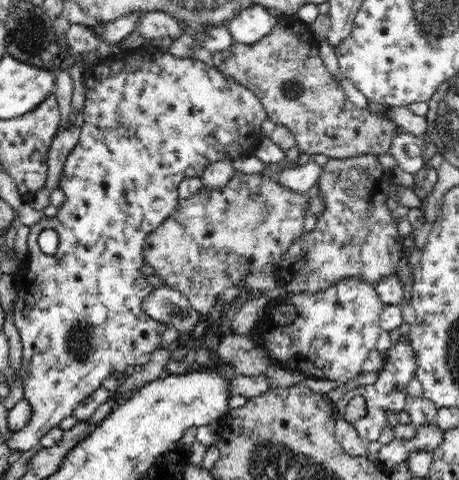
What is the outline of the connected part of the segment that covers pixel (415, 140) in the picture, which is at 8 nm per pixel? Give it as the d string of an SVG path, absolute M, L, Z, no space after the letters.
M400 128L398 134L394 134L389 154L395 158L400 168L414 175L424 168L424 163L428 163L428 160L422 157L421 146L425 143L426 140L422 136L416 136Z

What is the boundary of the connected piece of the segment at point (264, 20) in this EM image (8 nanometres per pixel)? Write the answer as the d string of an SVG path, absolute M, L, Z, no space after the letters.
M254 3L239 11L224 26L234 37L234 42L254 44L274 28L278 19L279 17L268 13L266 7L260 7L260 5Z

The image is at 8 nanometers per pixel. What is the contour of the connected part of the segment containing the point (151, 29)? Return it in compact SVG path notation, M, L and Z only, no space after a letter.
M160 11L140 15L136 29L150 42L155 38L169 38L170 41L175 41L182 39L182 34L185 34L183 22Z

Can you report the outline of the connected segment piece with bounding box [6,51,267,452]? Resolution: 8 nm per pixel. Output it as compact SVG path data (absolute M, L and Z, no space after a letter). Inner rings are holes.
M169 51L163 54L160 52L152 54L152 60L144 60L138 68L134 68L132 64L128 68L122 66L120 70L116 68L116 64L100 64L100 66L95 65L89 68L85 80L83 119L84 125L81 126L78 144L68 155L58 184L66 195L66 200L58 207L56 216L42 218L38 223L29 227L28 262L24 267L26 274L22 274L24 278L16 282L18 288L24 288L24 292L18 292L20 294L18 300L25 300L25 302L16 302L13 311L14 325L20 333L23 347L19 374L23 382L24 400L30 403L32 416L22 430L11 433L11 437L6 441L11 452L14 450L28 452L30 448L36 447L44 434L59 426L64 418L71 416L78 404L102 387L102 382L111 374L123 372L127 366L144 365L153 357L152 352L159 348L160 331L164 327L161 322L155 321L143 310L143 301L155 290L152 285L148 284L145 275L141 272L142 266L146 265L146 259L142 256L146 237L150 236L170 214L174 213L180 199L177 190L184 178L200 179L200 174L204 172L202 168L210 166L210 163L229 160L231 163L238 164L240 158L248 152L249 144L256 144L256 140L263 140L260 127L262 122L267 119L267 112L252 90L248 90L240 82L234 82L233 78L218 71L218 68L212 66L212 63L205 64L200 60L194 62L194 60L190 60L190 57L182 57L180 60L180 58L170 56ZM45 228L56 230L58 233L58 250L56 250L56 254L50 254L50 256L40 252L38 242L36 242L38 234Z

